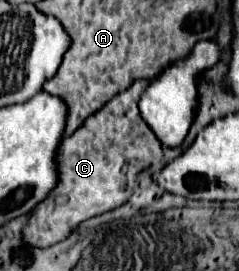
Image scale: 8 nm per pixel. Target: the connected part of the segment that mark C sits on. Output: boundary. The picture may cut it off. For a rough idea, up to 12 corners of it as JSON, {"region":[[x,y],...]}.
{"region":[[136,80],[58,148],[22,240],[62,242],[162,156]]}

